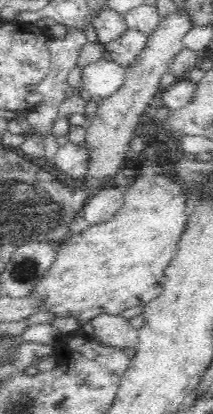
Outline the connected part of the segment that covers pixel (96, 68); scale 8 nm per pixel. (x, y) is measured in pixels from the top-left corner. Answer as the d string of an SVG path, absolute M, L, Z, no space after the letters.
M107 56L82 69L82 83L89 94L106 98L113 95L123 84L126 67Z

